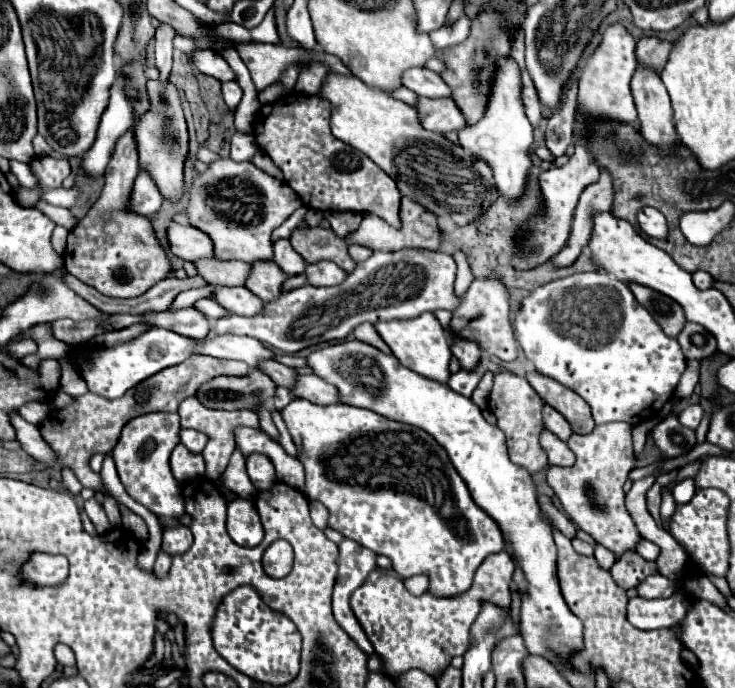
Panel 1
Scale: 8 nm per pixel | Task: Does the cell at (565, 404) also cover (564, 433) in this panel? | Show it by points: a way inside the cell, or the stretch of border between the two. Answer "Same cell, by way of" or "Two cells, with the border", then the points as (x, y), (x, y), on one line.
Two cells, with the border (546, 404), (552, 406), (554, 410), (557, 410), (560, 414), (562, 414), (564, 418), (566, 418), (573, 433)

